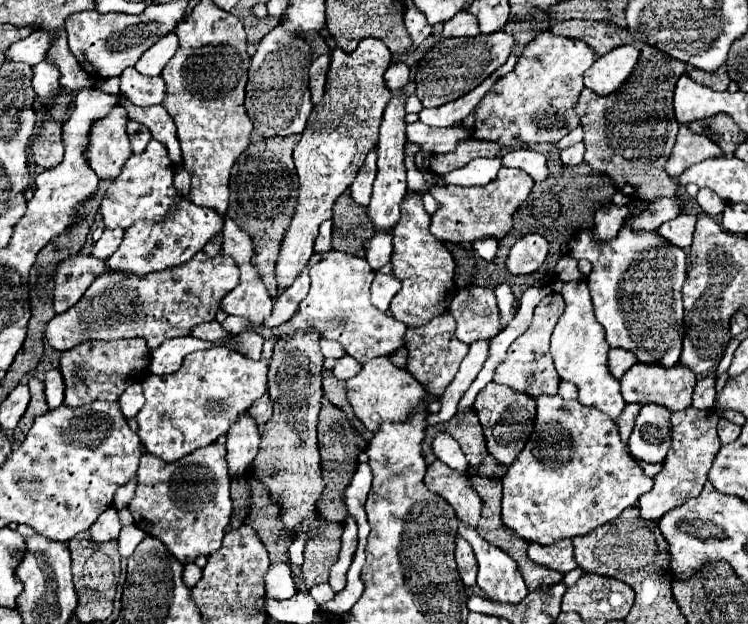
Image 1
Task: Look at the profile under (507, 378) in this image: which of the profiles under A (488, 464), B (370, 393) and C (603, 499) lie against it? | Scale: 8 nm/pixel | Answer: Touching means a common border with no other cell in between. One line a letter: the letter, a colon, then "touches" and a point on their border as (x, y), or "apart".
A: apart
B: apart
C: touches (546, 394)

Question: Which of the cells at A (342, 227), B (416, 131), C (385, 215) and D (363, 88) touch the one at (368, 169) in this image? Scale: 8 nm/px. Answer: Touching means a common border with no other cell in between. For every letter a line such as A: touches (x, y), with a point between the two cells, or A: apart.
A: touches (355, 201)
B: apart
C: touches (374, 179)
D: touches (361, 166)

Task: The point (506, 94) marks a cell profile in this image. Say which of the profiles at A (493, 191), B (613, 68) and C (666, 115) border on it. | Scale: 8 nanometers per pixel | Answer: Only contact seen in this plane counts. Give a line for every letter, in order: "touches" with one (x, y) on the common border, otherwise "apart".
A: apart
B: touches (585, 71)
C: touches (576, 107)

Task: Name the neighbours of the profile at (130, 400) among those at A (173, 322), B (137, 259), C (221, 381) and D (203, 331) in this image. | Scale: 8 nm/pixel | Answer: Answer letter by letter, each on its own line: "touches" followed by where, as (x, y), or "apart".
A: apart
B: apart
C: touches (143, 397)
D: apart

